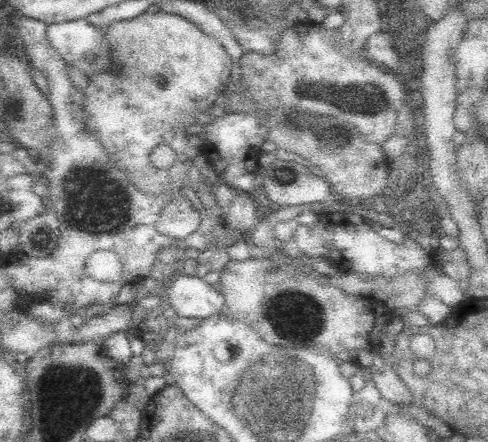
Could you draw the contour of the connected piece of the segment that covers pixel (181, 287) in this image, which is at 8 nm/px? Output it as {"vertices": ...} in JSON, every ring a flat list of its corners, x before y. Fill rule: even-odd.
{"vertices":[[180,275,178,279,170,279,164,287,166,305,172,307,180,317,198,317,208,319,212,315,222,313,224,295,218,293,212,285,208,285,200,277]]}

